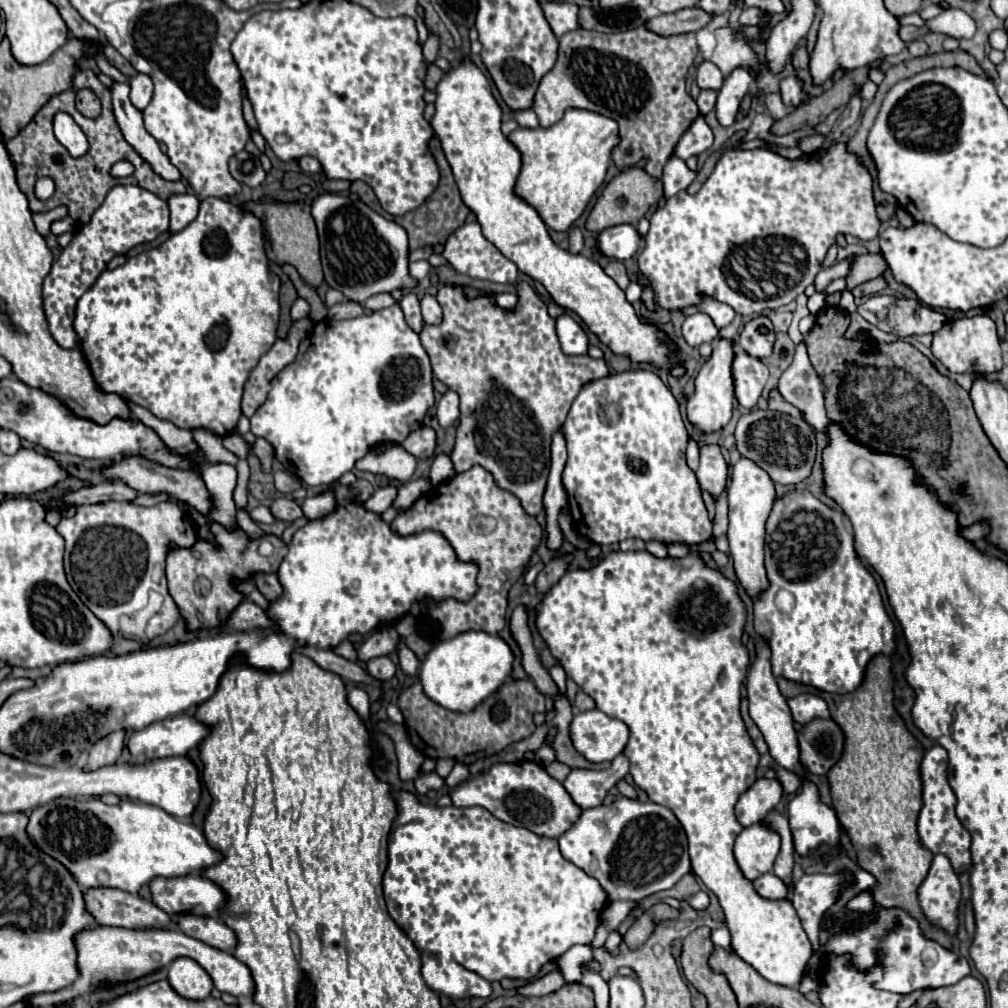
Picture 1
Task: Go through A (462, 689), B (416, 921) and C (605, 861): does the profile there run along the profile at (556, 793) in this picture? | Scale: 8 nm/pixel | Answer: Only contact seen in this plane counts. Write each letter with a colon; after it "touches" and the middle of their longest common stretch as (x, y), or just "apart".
A: apart
B: touches (505, 821)
C: touches (571, 824)

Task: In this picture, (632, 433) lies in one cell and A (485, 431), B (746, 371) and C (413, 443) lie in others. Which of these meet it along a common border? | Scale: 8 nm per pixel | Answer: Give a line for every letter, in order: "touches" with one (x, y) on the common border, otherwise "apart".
A: touches (578, 393)
B: apart
C: apart

